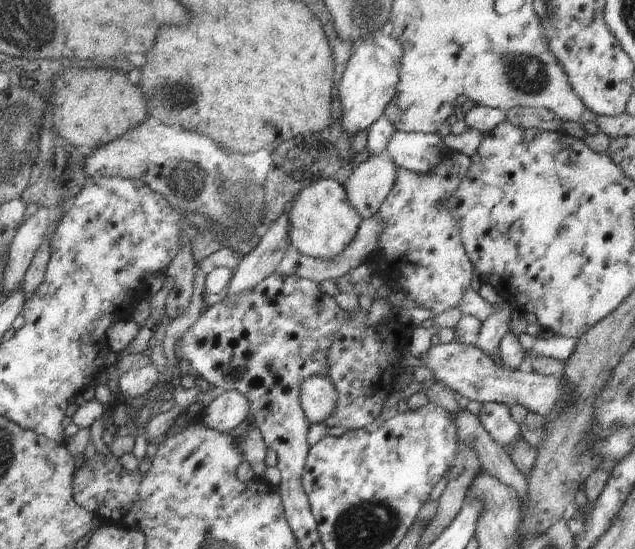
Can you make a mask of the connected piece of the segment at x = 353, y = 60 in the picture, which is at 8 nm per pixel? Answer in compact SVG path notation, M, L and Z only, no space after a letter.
M379 29L372 37L366 39L357 48L347 62L345 71L338 85L338 94L343 106L343 128L352 137L358 133L368 131L373 124L382 118L386 107L397 95L397 86L401 82L401 56L404 47L390 32Z

